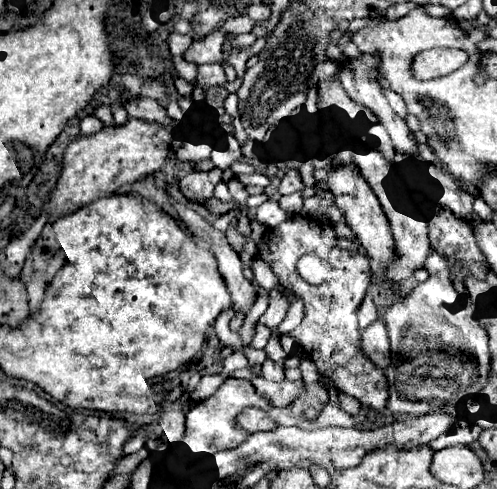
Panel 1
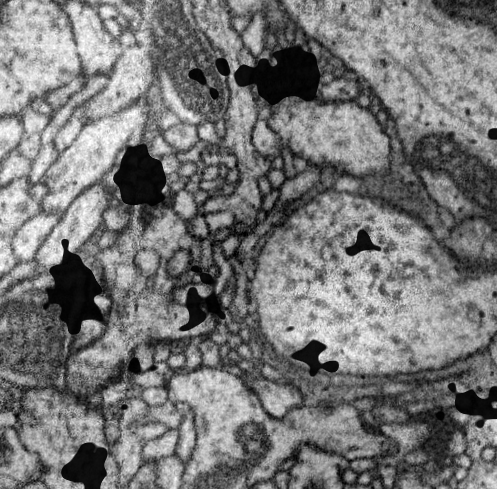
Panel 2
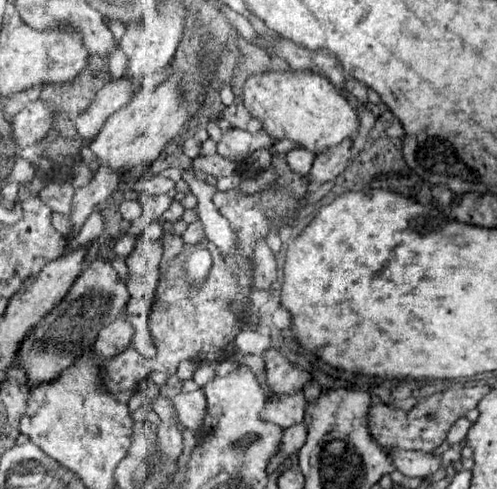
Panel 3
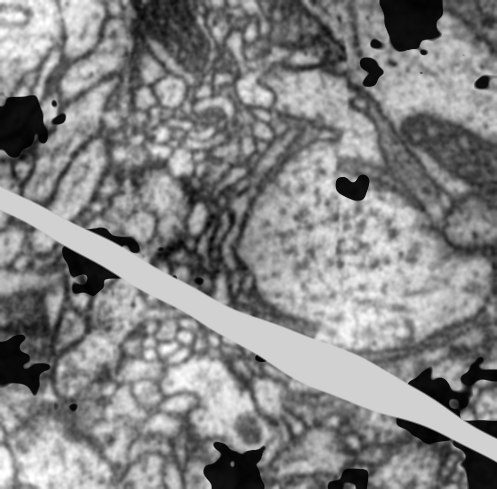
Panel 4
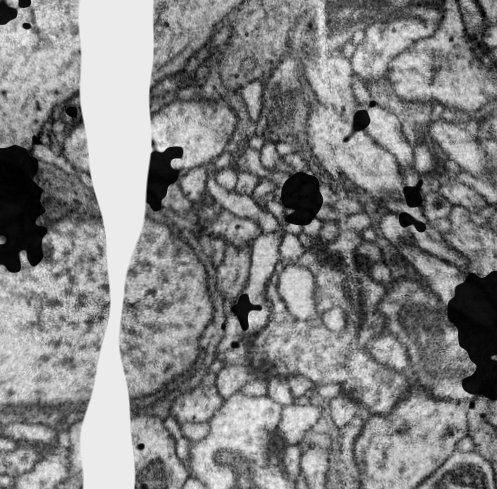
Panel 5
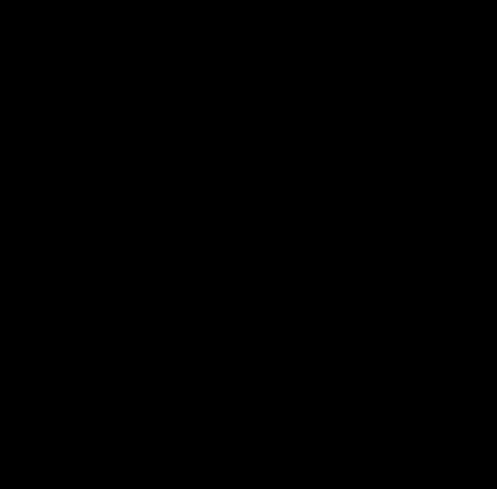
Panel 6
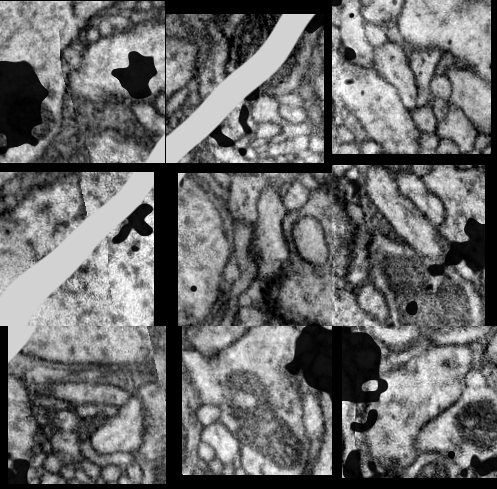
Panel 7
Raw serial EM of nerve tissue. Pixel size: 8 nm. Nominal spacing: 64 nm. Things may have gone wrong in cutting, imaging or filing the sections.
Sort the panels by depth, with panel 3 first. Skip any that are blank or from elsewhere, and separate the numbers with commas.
3, 5, 7, 2, 4, 1

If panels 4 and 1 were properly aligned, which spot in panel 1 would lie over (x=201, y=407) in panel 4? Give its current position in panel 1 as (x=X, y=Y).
(x=244, y=426)

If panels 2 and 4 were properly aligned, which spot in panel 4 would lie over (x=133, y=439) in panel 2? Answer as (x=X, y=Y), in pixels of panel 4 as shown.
(x=123, y=435)

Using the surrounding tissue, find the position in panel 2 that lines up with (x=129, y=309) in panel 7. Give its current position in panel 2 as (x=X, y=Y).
(x=330, y=341)

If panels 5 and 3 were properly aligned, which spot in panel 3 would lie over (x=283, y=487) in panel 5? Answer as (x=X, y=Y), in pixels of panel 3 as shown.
(x=204, y=473)

